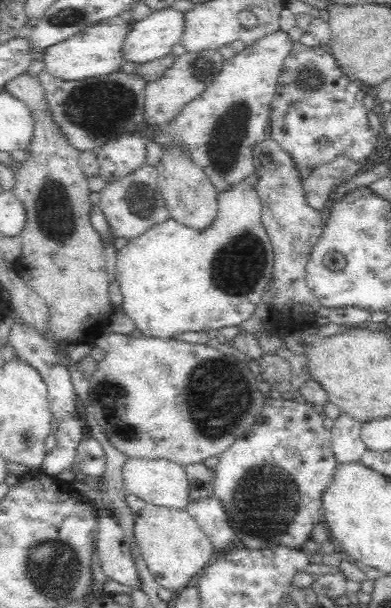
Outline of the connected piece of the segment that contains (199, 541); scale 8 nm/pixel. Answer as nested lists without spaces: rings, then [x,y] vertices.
[[[146,503],[134,517],[134,536],[148,571],[160,587],[175,592],[185,588],[213,559],[214,545],[185,509]]]

